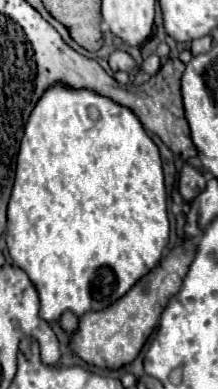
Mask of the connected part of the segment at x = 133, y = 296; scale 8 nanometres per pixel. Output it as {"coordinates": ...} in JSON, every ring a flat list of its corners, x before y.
{"coordinates":[[187,239,187,247,177,247,173,249,161,263,159,267,155,267,151,273,147,273,145,277,141,277,133,289,121,297,117,303,113,303,111,307,103,309,103,311,91,311,85,313,83,317,79,317,79,325,77,331,71,335,69,347,73,349,73,353,83,359,85,363,99,367,99,369,121,369,123,365,131,363,141,347,145,345,145,341,149,339,151,331,155,329,167,299,179,291,181,281,187,273,189,263,193,261,193,241]]}

